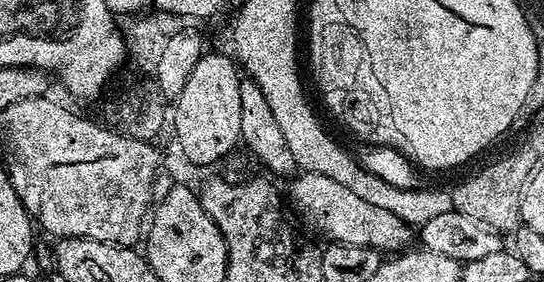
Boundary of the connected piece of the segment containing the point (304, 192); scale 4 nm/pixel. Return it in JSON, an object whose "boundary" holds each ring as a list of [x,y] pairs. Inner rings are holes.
{"boundary":[[[305,172],[299,173],[290,184],[289,205],[291,202],[298,209],[299,216],[316,233],[330,238],[326,240],[331,243],[370,246],[379,252],[402,252],[411,245],[412,228],[407,222],[400,220],[400,216],[392,216],[388,208],[376,208],[376,204],[368,204],[368,200],[356,196],[352,188],[344,188],[344,184],[336,184],[336,180],[328,180],[328,176]]]}

